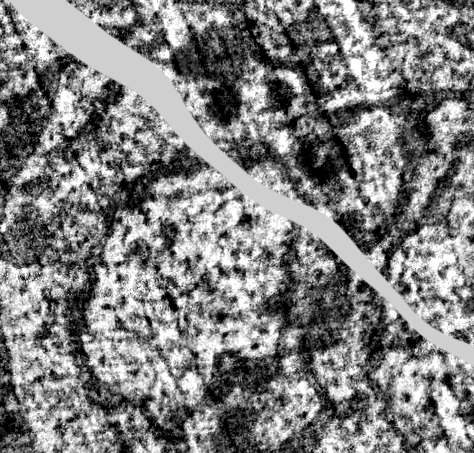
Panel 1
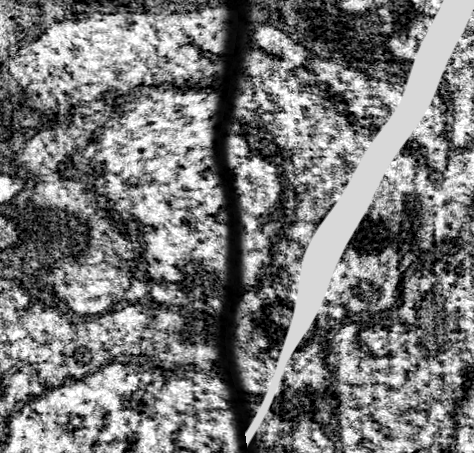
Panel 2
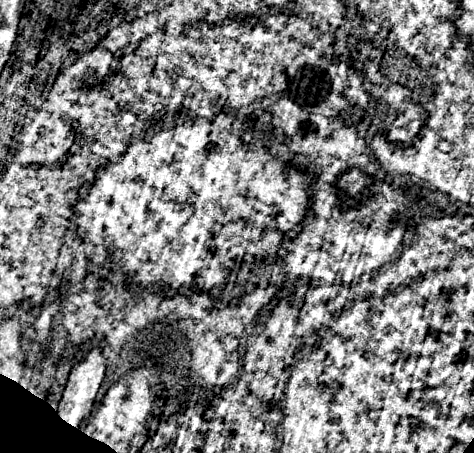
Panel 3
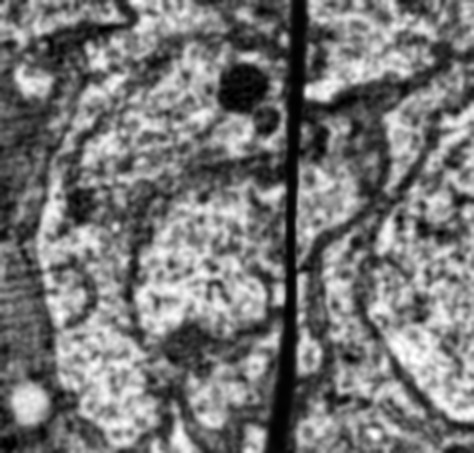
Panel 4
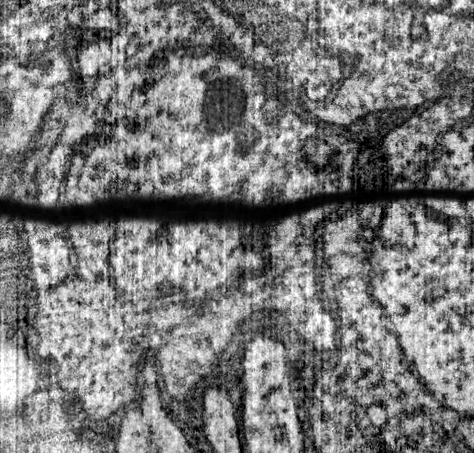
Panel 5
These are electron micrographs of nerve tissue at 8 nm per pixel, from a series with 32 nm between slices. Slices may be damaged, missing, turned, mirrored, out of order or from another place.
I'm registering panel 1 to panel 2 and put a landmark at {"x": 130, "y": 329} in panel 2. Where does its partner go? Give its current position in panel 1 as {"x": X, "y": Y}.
{"x": 329, "y": 362}

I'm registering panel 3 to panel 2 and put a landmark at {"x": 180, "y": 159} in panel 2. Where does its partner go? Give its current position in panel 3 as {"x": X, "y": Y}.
{"x": 152, "y": 219}

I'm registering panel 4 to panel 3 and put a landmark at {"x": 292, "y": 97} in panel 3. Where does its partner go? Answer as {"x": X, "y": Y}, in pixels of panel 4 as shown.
{"x": 234, "y": 107}

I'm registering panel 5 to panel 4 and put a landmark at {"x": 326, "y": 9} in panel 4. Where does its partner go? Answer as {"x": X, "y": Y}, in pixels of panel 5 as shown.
{"x": 347, "y": 34}

